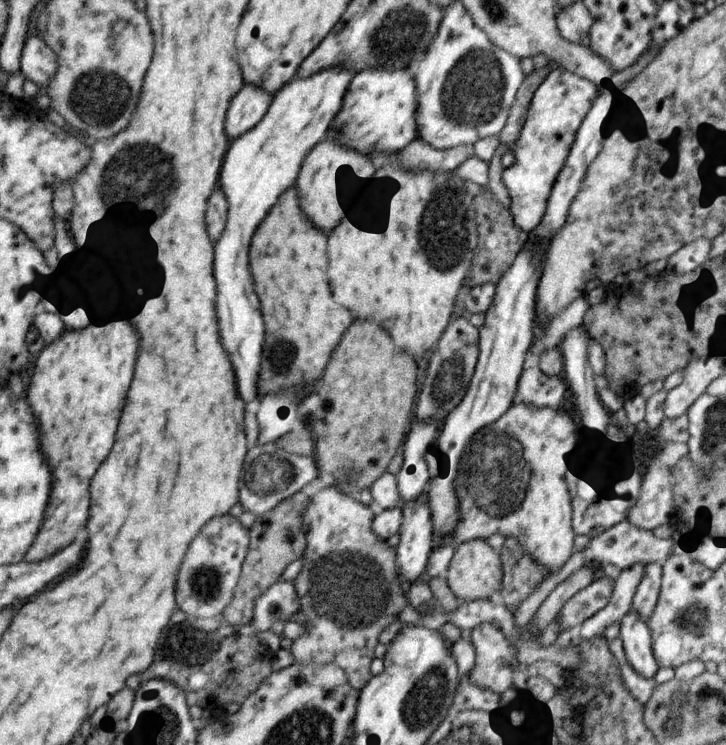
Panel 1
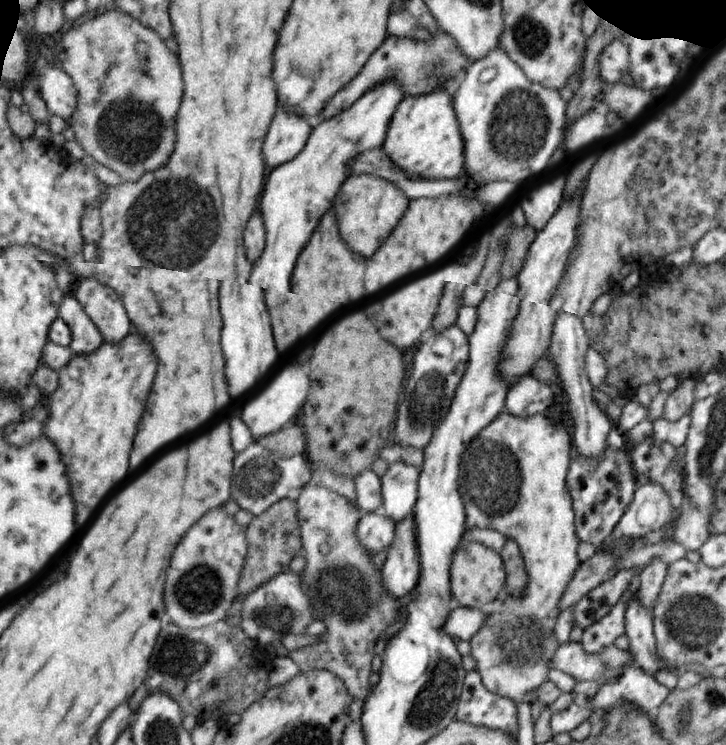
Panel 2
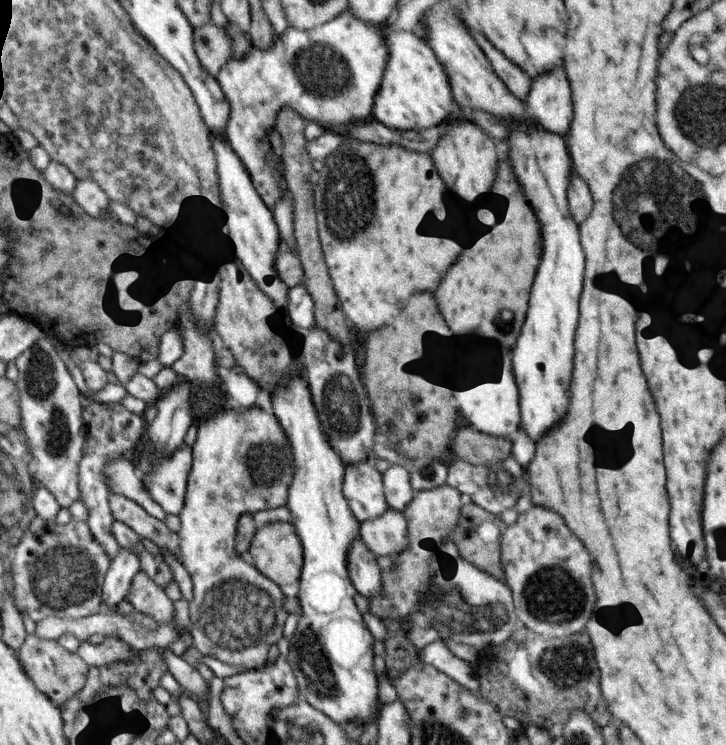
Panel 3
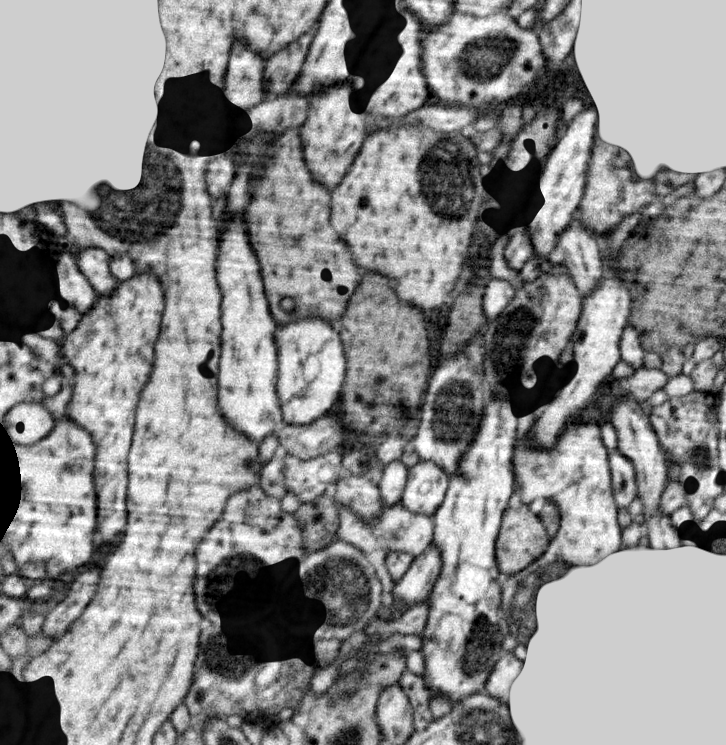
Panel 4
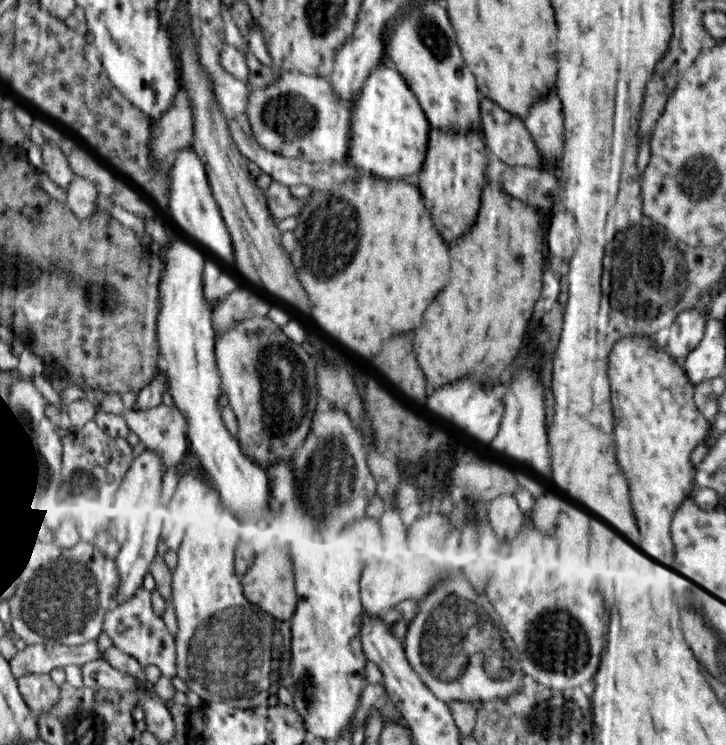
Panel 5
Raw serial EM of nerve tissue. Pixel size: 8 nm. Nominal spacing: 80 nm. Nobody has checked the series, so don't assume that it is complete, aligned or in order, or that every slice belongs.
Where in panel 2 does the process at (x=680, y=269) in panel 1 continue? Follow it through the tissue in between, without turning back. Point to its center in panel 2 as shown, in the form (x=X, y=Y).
(x=715, y=243)

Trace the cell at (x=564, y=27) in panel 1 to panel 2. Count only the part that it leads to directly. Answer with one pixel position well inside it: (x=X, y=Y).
(x=614, y=64)

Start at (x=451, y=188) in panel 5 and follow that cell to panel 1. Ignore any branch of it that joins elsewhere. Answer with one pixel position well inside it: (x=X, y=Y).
(x=330, y=177)

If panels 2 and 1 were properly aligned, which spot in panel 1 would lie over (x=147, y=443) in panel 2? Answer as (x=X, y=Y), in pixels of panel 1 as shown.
(x=135, y=405)

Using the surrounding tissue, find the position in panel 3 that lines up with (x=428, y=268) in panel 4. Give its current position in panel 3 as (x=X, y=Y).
(x=364, y=277)

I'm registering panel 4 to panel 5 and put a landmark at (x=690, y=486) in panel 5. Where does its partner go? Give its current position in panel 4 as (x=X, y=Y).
(x=84, y=407)

